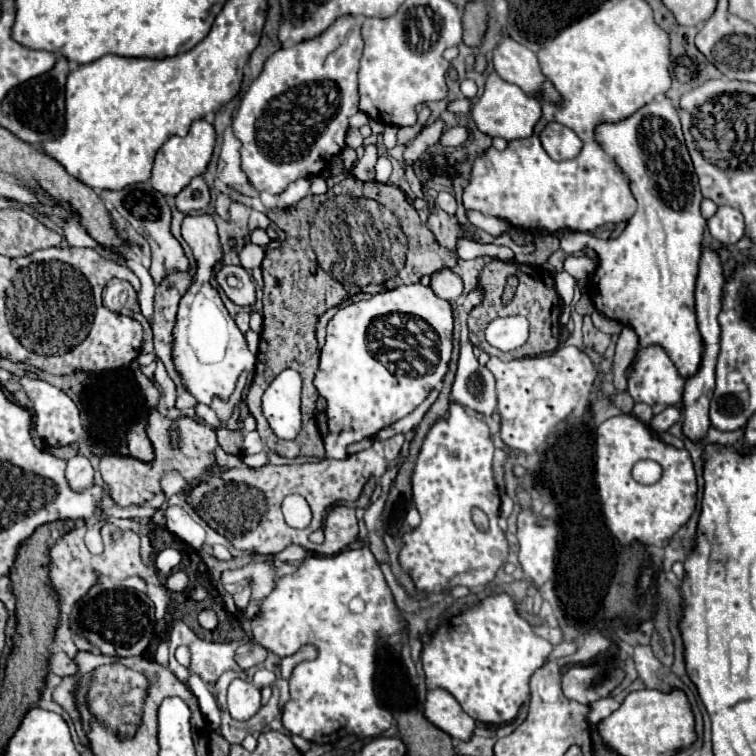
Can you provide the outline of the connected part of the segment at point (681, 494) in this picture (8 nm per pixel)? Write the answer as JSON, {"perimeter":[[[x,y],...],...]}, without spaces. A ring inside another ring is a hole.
{"perimeter":[[[619,414],[605,420],[597,428],[597,490],[601,498],[603,518],[611,534],[621,546],[635,542],[643,546],[665,548],[673,534],[689,520],[695,510],[697,482],[691,456],[685,448],[675,448],[653,436],[651,428],[633,414]],[[639,460],[655,460],[663,468],[661,480],[651,486],[631,478],[631,468]]]}

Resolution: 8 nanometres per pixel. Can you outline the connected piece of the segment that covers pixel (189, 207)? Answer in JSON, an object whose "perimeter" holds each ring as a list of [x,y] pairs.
{"perimeter":[[[201,176],[193,178],[189,186],[185,186],[177,196],[175,196],[177,210],[183,214],[189,214],[193,210],[203,210],[209,206],[209,188]]]}

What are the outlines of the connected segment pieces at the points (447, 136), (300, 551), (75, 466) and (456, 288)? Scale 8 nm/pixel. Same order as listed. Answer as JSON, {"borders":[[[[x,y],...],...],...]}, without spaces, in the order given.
{"borders":[[[[455,126],[451,130],[447,130],[443,136],[441,136],[441,146],[459,146],[467,140],[467,130],[461,128],[461,126]]],[[[289,546],[283,552],[279,552],[275,558],[279,558],[281,562],[303,562],[311,552],[307,552],[301,546]]],[[[73,456],[67,462],[67,470],[65,470],[65,478],[69,482],[69,486],[75,492],[85,490],[91,482],[93,482],[93,466],[85,456]]],[[[451,268],[435,272],[431,276],[431,288],[439,298],[445,298],[451,306],[455,306],[457,298],[463,294],[463,282]]]]}

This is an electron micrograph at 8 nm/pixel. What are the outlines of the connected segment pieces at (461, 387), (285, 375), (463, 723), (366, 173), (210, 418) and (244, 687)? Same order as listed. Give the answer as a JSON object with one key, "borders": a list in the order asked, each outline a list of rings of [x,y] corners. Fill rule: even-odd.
{"borders":[[[[469,342],[461,346],[451,398],[485,416],[491,416],[497,408],[493,374],[477,362],[477,358],[473,356],[473,344]]],[[[281,372],[263,392],[261,410],[271,430],[283,438],[293,440],[301,430],[301,376],[297,372]]],[[[445,690],[427,692],[423,714],[431,724],[447,732],[451,738],[467,742],[475,732],[475,720],[469,714],[465,714],[459,702]]],[[[367,146],[365,156],[361,160],[357,160],[357,164],[353,166],[353,176],[363,182],[373,182],[375,180],[375,162],[377,162],[377,148]]],[[[195,404],[195,418],[205,422],[205,424],[209,424],[209,426],[215,426],[215,428],[219,426],[217,414],[209,406],[205,406],[205,404]]],[[[235,678],[229,684],[227,694],[227,710],[233,720],[249,720],[261,708],[259,690],[253,684],[245,684],[243,680]]]]}

